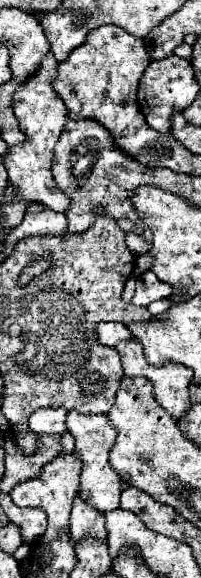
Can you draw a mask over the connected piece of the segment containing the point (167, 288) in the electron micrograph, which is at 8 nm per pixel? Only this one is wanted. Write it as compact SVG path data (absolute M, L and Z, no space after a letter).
M145 271L139 279L137 279L137 291L131 299L133 305L149 305L155 299L161 297L169 297L171 293L171 285L157 279L157 275L153 271Z

